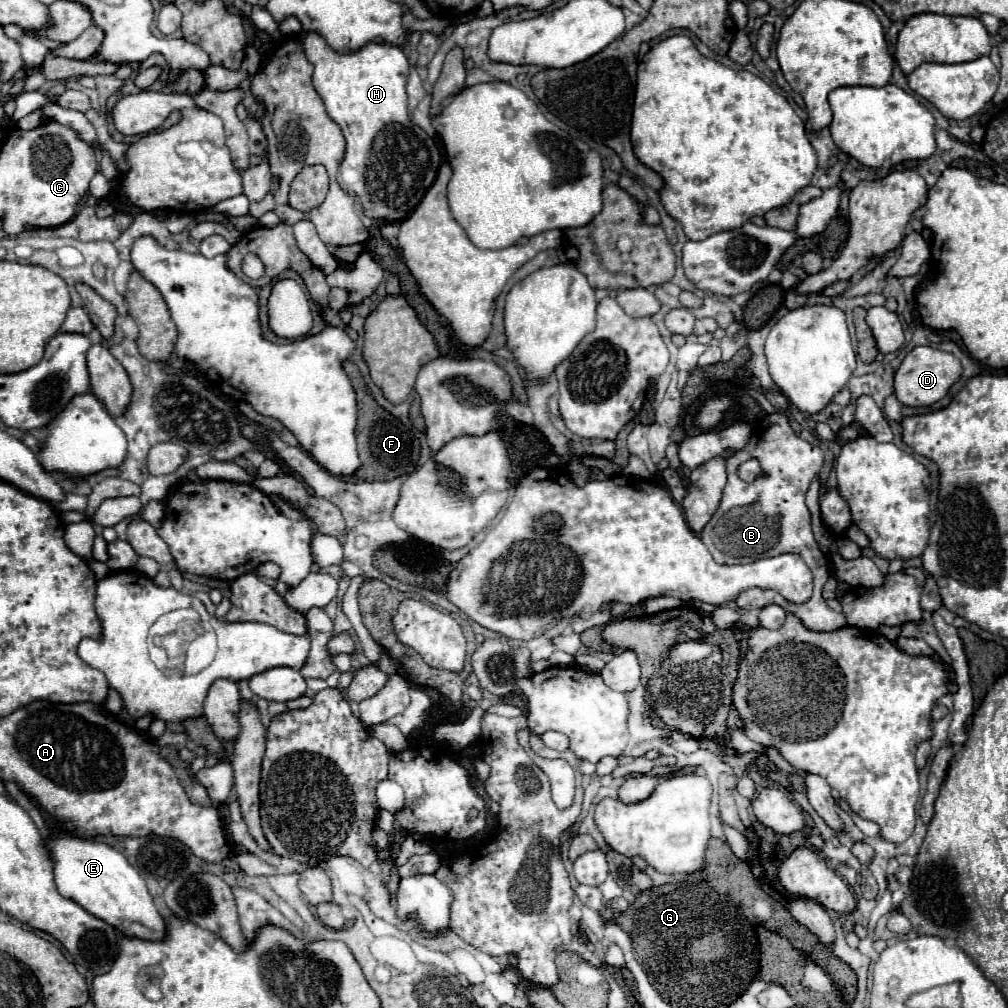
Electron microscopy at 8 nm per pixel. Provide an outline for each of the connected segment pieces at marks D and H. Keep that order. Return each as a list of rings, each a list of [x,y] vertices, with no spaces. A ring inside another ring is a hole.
[[[917,346],[895,374],[895,396],[905,406],[931,406],[947,396],[949,388],[961,378],[961,370],[961,362],[953,354],[931,346]]]
[[[317,32],[305,34],[303,48],[315,66],[313,86],[347,140],[347,152],[337,174],[339,186],[359,198],[371,220],[403,222],[431,188],[441,166],[439,146],[419,126],[413,126],[407,112],[407,56],[397,46],[375,42],[353,54],[337,54]]]

